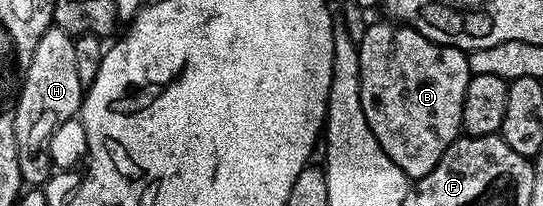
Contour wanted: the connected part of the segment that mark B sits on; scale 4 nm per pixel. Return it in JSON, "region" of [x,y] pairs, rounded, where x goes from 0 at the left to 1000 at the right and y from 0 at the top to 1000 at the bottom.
{"region":[[[707,97],[683,126],[661,180],[657,238],[669,553],[674,558],[691,675],[698,675],[698,714],[713,733],[716,767],[755,869],[766,869],[794,835],[801,791],[808,791],[816,733],[823,733],[823,714],[851,641],[853,461],[867,369],[862,272],[858,243],[801,209],[753,121]]]}

